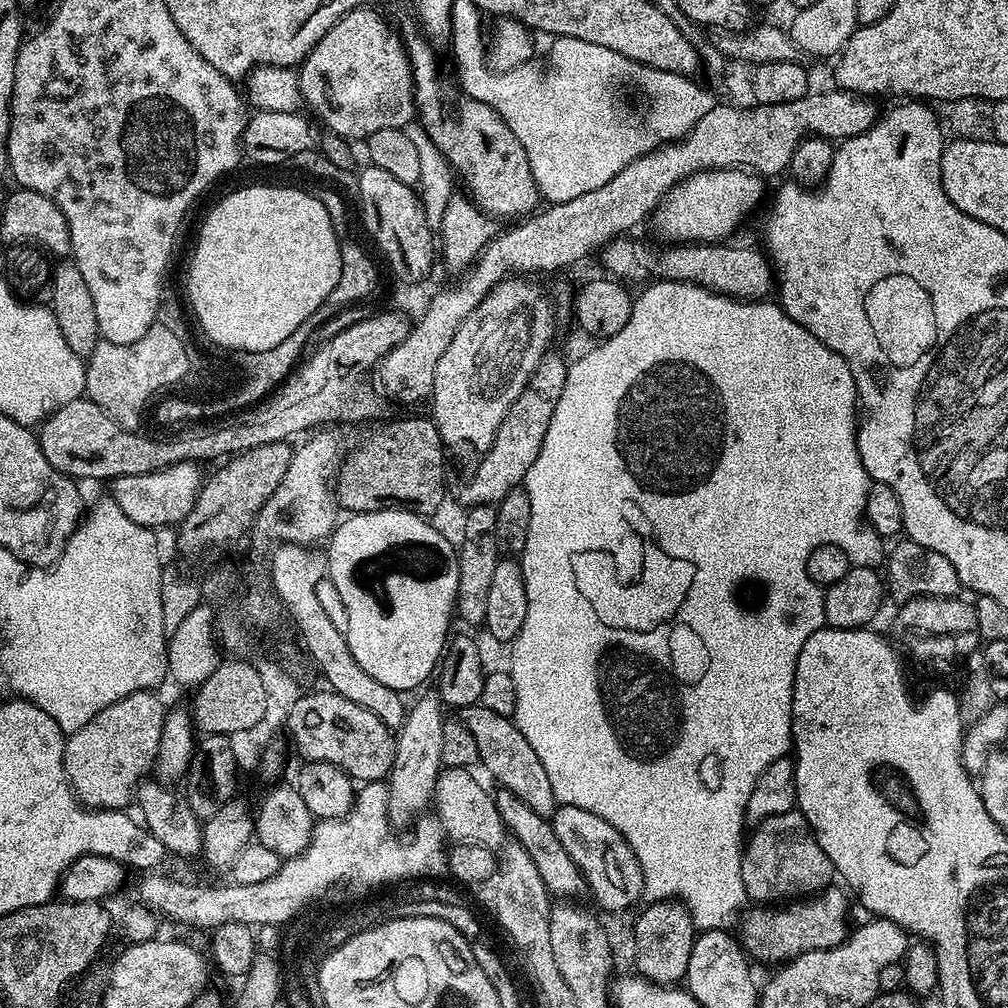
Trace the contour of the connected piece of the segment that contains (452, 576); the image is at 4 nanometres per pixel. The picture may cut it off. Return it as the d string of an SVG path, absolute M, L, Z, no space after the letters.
M383 508L377 512L358 512L344 519L341 519L337 523L335 532L332 533L326 544L326 555L328 558L327 579L330 581L330 584L332 580L333 586L336 587L336 596L340 599L341 606L344 607L342 627L344 629L344 636L348 639L350 654L354 654L354 662L358 662L358 666L362 666L362 670L366 670L366 674L370 674L370 678L382 682L382 686L393 688L395 692L408 694L411 688L418 687L427 676L429 679L435 673L440 663L440 657L443 656L444 649L450 639L448 626L452 620L454 621L454 613L456 610L458 562L460 561L460 557L454 544L451 544L432 525L433 521L431 519L414 514L407 508Z

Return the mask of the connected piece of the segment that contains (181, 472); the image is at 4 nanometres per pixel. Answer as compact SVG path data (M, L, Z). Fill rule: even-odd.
M182 462L161 472L150 474L134 474L136 480L111 481L110 499L118 502L122 514L130 518L130 522L141 524L153 530L160 530L163 524L179 525L190 514L190 510L196 505L196 499L200 493L202 475L200 476L201 465L196 462Z

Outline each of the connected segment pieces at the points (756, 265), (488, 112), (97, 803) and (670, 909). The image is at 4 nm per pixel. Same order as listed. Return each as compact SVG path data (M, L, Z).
M625 234L622 236L616 237L615 240L609 241L608 244L605 244L602 248L602 251L599 253L600 260L604 263L604 268L609 277L615 278L621 282L629 282L628 280L644 280L643 282L651 281L653 278L663 278L665 280L684 280L688 284L700 284L703 288L708 288L711 292L718 292L722 296L734 296L737 300L763 300L769 294L768 291L773 291L774 288L774 265L767 255L759 247L756 248L724 248L728 246L721 246L719 243L714 244L701 244L699 242L684 242L679 246L668 246L665 252L656 253L650 245L647 244L644 240L631 240L633 237L631 235Z
M423 35L407 37L406 47L408 49L408 61L412 64L412 85L416 91L416 110L418 113L419 127L424 129L424 135L441 152L443 159L450 165L451 171L455 173L465 184L467 195L473 204L493 218L500 216L516 216L512 218L524 218L537 211L542 197L540 189L536 187L530 162L526 158L526 150L514 138L514 134L506 126L506 122L490 106L471 98L464 98L457 108L448 105L448 96L444 93L444 84L440 81L440 72L436 69L436 56L431 44L424 39Z
M155 691L135 692L126 694L118 702L106 706L82 730L71 733L64 741L64 772L68 775L68 783L72 785L76 799L88 810L103 810L115 813L117 810L127 809L133 803L136 789L149 775L150 769L156 763L158 742L162 738L162 726L166 715L166 707L156 697Z
M657 900L639 909L640 917L632 928L632 948L636 951L635 971L653 984L676 986L684 980L690 962L690 950L698 929L692 925L687 907L671 900Z

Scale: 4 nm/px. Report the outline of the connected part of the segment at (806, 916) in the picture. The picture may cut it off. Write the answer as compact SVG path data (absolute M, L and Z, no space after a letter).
M829 886L819 894L785 903L781 912L776 906L749 907L738 924L738 936L745 953L753 961L761 960L764 964L776 966L802 952L826 950L843 944L850 935L850 903L845 889L836 887Z

